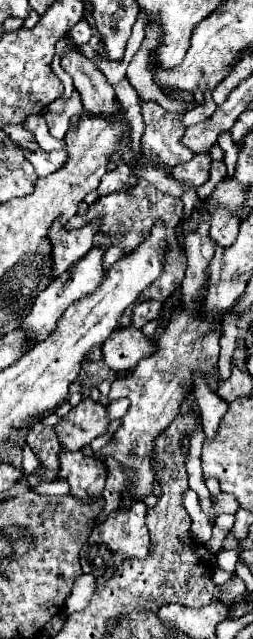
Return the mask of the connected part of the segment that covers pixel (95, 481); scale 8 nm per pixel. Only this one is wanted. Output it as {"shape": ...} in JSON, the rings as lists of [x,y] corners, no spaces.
{"shape":[[[61,451],[57,477],[69,483],[69,493],[83,503],[91,503],[103,495],[105,487],[103,463],[93,463],[91,457],[85,457],[81,451]]]}

